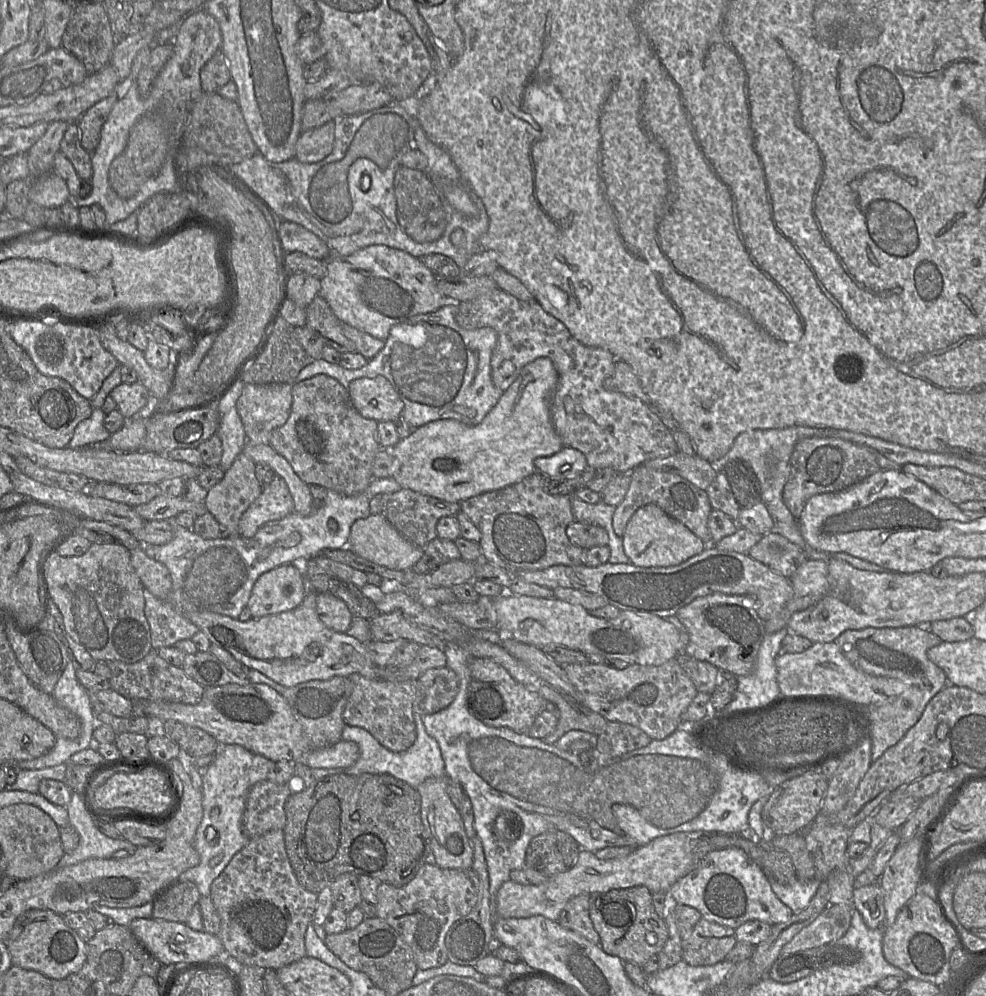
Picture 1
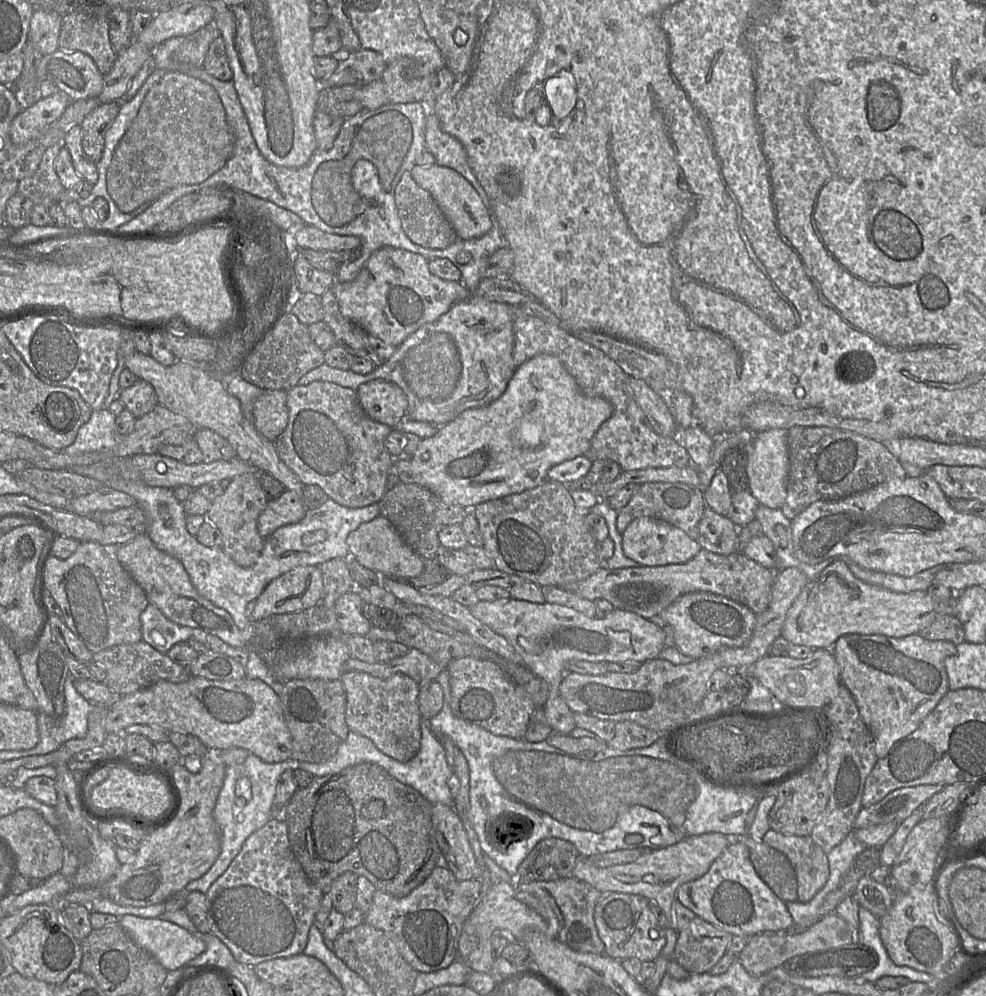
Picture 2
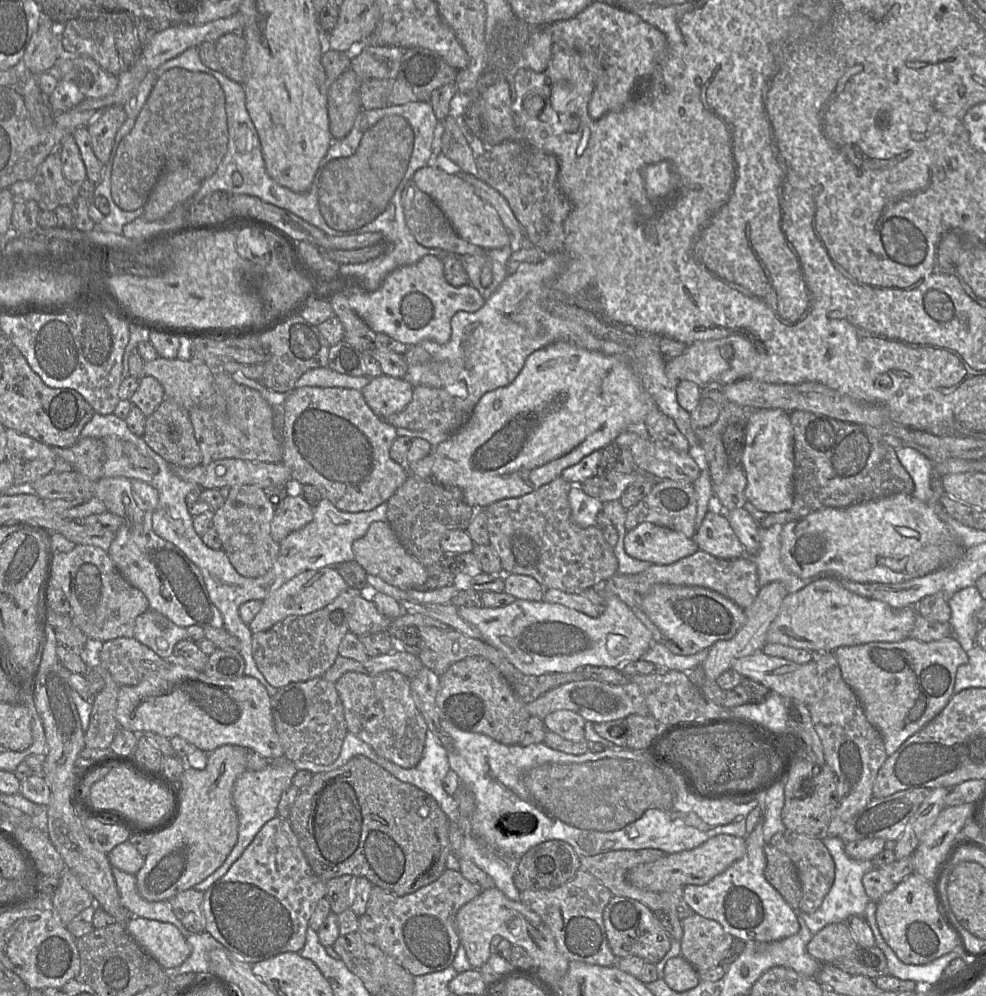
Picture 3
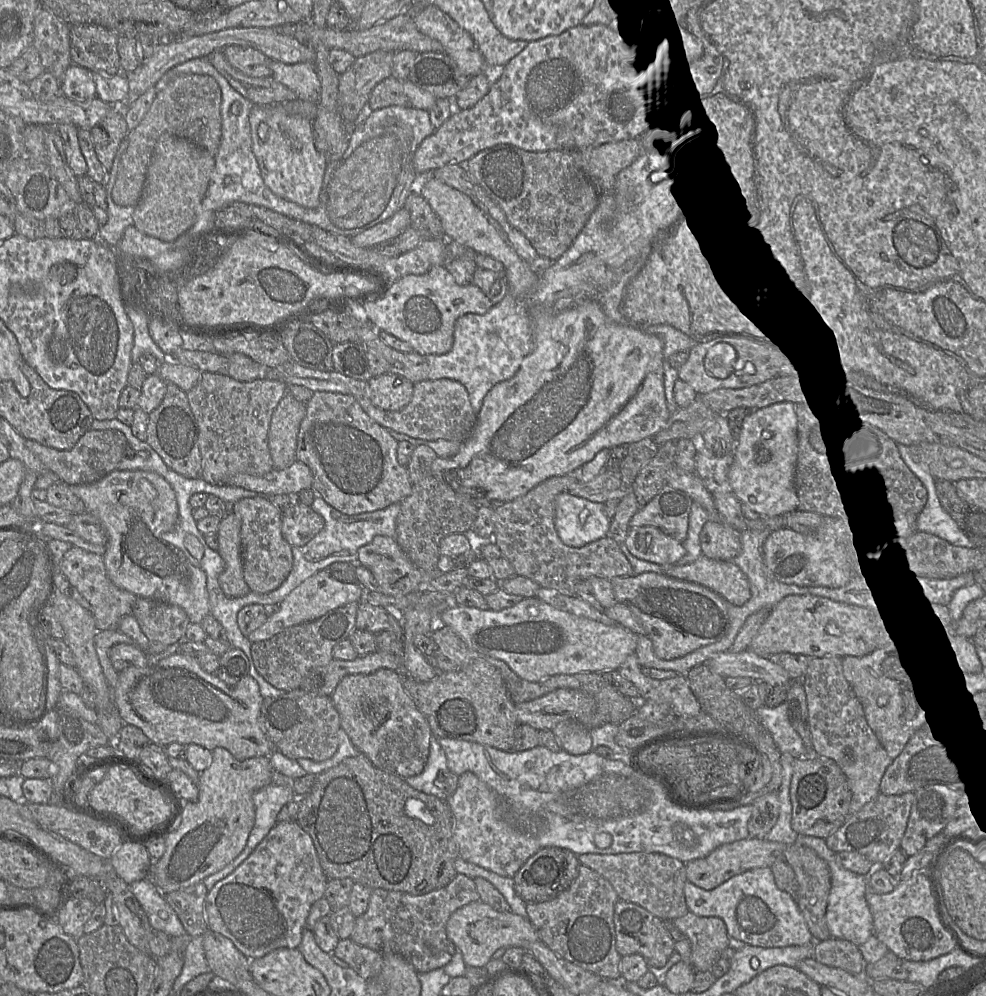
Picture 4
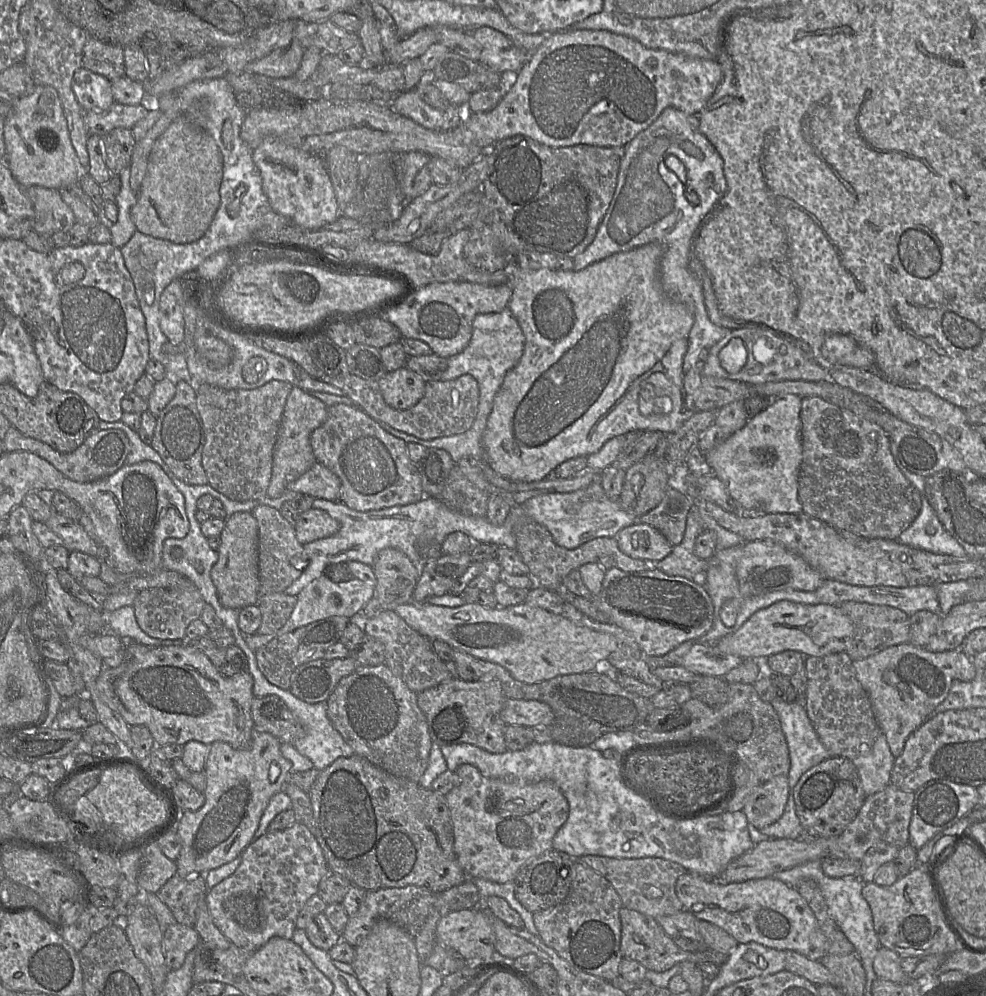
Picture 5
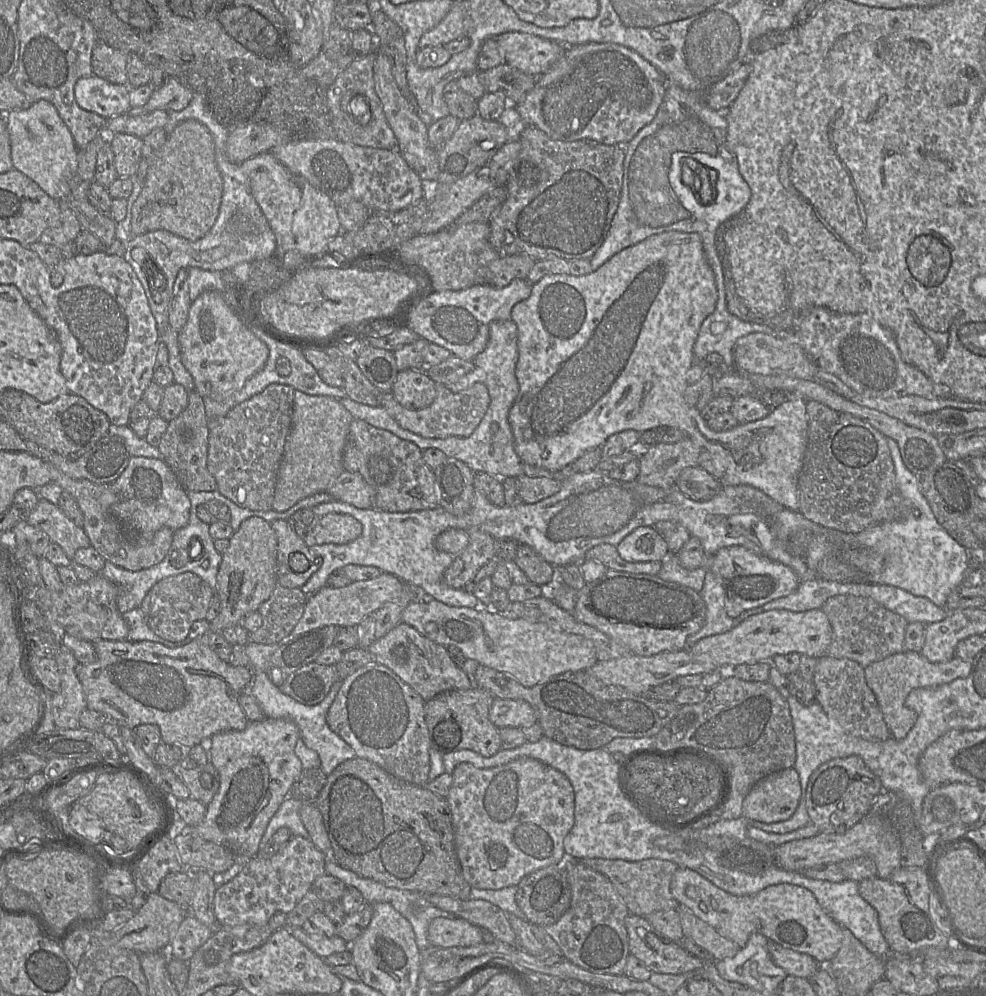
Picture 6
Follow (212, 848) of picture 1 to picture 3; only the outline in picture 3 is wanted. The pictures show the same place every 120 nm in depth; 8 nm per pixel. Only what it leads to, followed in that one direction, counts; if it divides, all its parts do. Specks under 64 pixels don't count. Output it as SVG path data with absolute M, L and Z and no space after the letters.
M347 735L344 738L338 758L329 765L318 765L312 762L302 761L286 761L269 763L263 770L260 771L244 771L235 781L232 792L233 803L236 808L239 820L237 843L224 861L224 863L205 880L196 884L193 889L205 892L210 886L212 886L216 881L218 881L228 872L234 862L236 862L240 858L245 849L253 841L263 825L277 816L277 806L280 797L288 787L292 786L292 778L297 771L306 770L306 767L308 767L307 769L319 771L323 770L323 768L332 766L338 761L338 759L342 757L346 742Z

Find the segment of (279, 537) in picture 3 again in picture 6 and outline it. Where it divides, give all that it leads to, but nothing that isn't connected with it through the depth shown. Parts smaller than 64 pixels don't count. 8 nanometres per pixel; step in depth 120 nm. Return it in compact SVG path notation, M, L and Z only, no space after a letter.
M328 513L313 526L316 544L347 544L362 533L362 524L345 513Z

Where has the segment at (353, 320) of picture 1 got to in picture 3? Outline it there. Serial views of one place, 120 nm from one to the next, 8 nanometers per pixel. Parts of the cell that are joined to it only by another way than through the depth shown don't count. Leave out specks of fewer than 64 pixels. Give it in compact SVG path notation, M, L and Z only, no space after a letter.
M426 255L418 262L399 267L392 271L373 292L352 292L348 295L351 308L376 333L384 333L406 345L416 345L425 340L445 344L451 337L451 318L458 311L475 312L485 303L485 299L471 285L453 286L444 276L442 259Z

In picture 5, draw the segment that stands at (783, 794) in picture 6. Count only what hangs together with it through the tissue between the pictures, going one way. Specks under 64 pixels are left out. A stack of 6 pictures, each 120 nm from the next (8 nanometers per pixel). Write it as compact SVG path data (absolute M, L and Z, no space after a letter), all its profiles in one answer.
M779 775L754 789L746 801L743 812L749 823L757 829L762 829L781 818L788 797L788 776Z

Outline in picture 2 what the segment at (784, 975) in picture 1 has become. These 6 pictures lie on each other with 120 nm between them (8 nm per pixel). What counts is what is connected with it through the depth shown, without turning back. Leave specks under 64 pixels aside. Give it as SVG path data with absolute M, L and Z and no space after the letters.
M851 943L796 955L784 961L781 967L792 977L857 977L871 971L876 965L877 955L871 948L860 943Z

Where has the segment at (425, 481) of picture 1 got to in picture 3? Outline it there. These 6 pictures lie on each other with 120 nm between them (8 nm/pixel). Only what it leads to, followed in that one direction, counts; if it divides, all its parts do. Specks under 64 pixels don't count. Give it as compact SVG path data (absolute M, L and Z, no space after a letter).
M566 340L555 341L531 353L517 377L510 384L483 395L468 421L458 431L449 435L446 440L433 448L430 453L433 456L431 478L443 485L461 489L463 500L476 509L483 509L502 499L523 496L560 477L564 469L577 464L592 452L602 450L614 443L617 436L627 431L629 427L644 424L648 412L654 407L654 403L651 395L643 388L639 376L627 357L587 350Z

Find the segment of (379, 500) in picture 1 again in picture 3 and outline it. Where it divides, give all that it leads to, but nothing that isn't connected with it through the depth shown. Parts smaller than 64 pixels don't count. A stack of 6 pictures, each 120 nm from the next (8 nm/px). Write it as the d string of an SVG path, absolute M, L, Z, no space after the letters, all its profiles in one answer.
M412 475L386 503L387 522L406 551L424 567L438 563L443 556L440 545L443 535L450 530L466 530L477 511L463 500L458 487Z

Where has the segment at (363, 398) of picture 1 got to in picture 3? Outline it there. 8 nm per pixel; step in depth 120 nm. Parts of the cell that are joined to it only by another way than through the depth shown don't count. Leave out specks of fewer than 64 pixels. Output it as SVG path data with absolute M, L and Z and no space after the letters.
M381 375L370 378L362 394L373 412L386 420L406 408L413 398L413 390L414 387L404 378Z

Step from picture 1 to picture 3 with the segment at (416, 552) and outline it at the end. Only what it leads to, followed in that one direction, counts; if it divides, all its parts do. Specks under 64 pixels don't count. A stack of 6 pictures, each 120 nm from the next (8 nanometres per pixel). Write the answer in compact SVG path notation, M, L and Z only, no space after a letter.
M387 521L373 522L366 534L353 542L352 550L353 561L367 574L377 576L392 586L408 589L427 580L426 568L406 551Z

